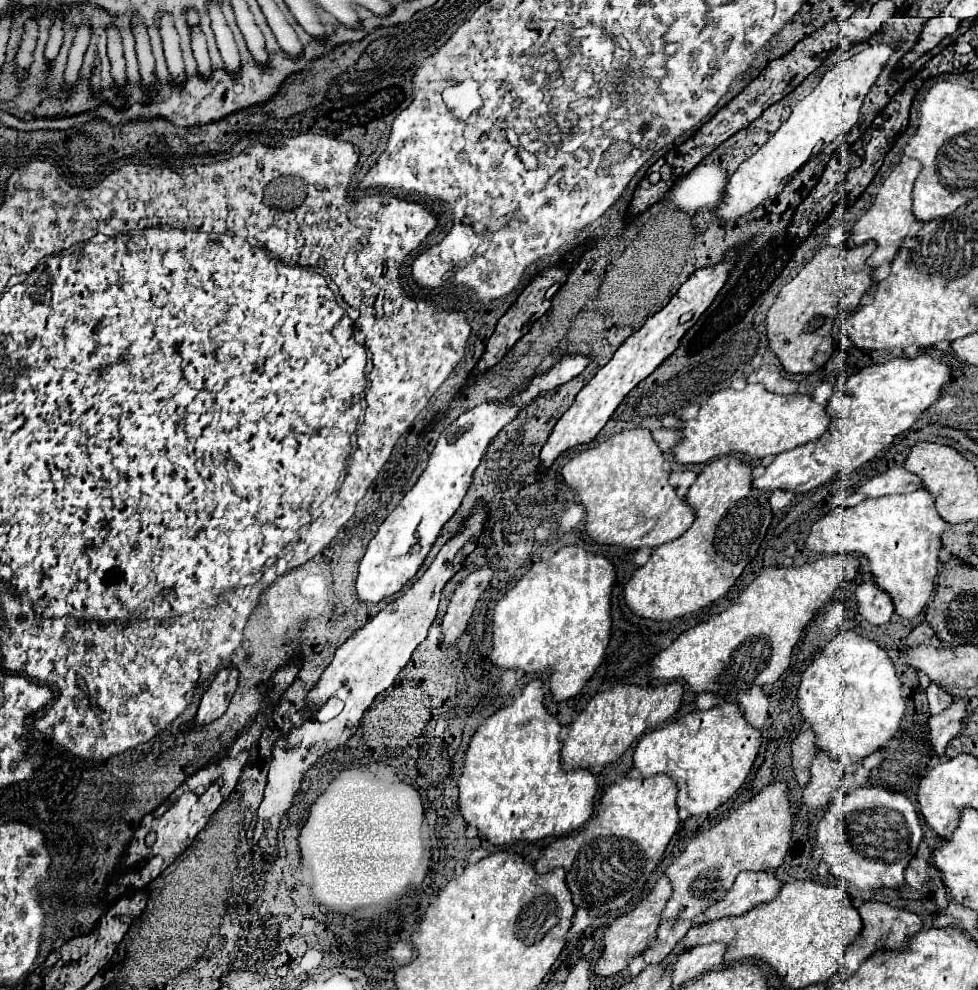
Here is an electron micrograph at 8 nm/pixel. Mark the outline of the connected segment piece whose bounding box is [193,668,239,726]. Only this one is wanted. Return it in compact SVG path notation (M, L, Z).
M223 668L217 672L209 690L201 698L199 710L193 720L195 726L211 724L227 710L233 694L235 694L235 688L237 688L237 676L239 676L239 672L235 668Z

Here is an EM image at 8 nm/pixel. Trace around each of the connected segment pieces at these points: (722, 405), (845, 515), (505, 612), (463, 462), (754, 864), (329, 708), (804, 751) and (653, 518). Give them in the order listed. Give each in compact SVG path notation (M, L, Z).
M747 384L743 390L713 392L701 406L697 418L685 422L683 438L673 448L679 464L703 464L715 456L739 452L749 458L781 454L805 442L821 438L829 428L827 406L817 404L809 394L773 394L763 384Z
M921 488L877 500L867 498L853 508L835 508L811 526L805 544L809 550L823 554L865 554L875 582L891 594L895 612L901 618L915 618L935 590L941 564L939 550L943 546L941 534L947 526L949 524L937 516L933 496Z
M565 546L553 558L537 562L495 604L491 662L525 672L547 672L555 700L575 696L603 662L613 626L613 584L615 564L581 546Z
M565 356L561 358L549 372L535 376L533 382L525 392L515 394L507 402L491 402L475 406L473 410L461 414L451 426L447 426L439 440L435 450L429 456L429 464L419 476L417 484L405 494L405 498L399 502L399 506L387 516L387 520L379 526L377 534L367 546L367 552L359 564L359 576L357 576L357 596L365 604L379 604L391 594L397 594L403 584L407 584L419 566L423 564L425 556L429 554L433 542L437 540L443 524L455 514L459 508L469 484L471 476L483 458L489 442L493 436L509 424L523 406L527 406L533 398L537 398L545 390L553 390L559 384L579 376L585 366L591 360L585 356Z
M779 780L743 802L735 812L713 824L709 830L701 830L691 838L685 852L665 870L673 886L673 896L669 898L661 918L693 920L705 912L709 904L721 900L741 870L777 868L789 850L791 828L787 782Z
M331 698L319 712L317 712L317 720L331 720L331 718L335 718L339 712L341 712L341 708L343 708L343 704L341 704L341 700L337 700L337 698Z
M809 730L801 732L791 744L791 752L793 752L793 770L797 776L797 782L805 786L809 782L809 764L817 756L817 744L815 744L813 732Z
M623 430L609 440L579 452L563 466L563 478L577 490L587 510L587 532L595 542L621 544L627 548L661 546L681 536L695 520L695 508L669 484L669 472L663 470L665 456L653 440L651 430Z

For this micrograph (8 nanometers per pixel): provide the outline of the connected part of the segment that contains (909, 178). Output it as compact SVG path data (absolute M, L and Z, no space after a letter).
M905 158L901 164L897 164L895 170L883 182L879 194L875 196L873 206L855 222L855 226L851 230L851 240L855 244L865 244L867 240L875 240L877 242L877 250L867 260L867 264L871 268L879 268L881 264L891 262L897 256L903 238L909 234L909 228L915 222L913 220L913 198L911 198L911 192L913 192L913 182L915 182L919 172L921 172L921 164L917 164L917 160L913 160L913 158Z

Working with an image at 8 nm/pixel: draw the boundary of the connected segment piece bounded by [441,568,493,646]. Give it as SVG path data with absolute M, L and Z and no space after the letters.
M479 568L457 586L453 598L449 600L447 614L443 616L443 622L441 622L441 632L443 632L441 644L443 646L453 646L459 640L459 636L467 630L475 604L479 596L485 592L491 576L493 572L489 568Z

